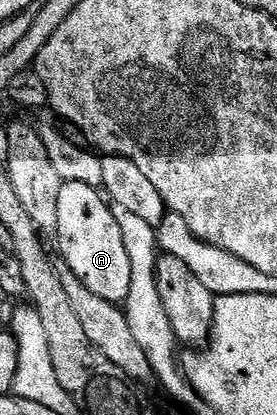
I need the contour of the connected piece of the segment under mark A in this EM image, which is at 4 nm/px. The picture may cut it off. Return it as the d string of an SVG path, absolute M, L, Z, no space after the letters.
M87 183L62 184L59 191L59 223L55 234L64 268L71 270L99 299L124 303L131 290L131 264L115 223L110 202Z

